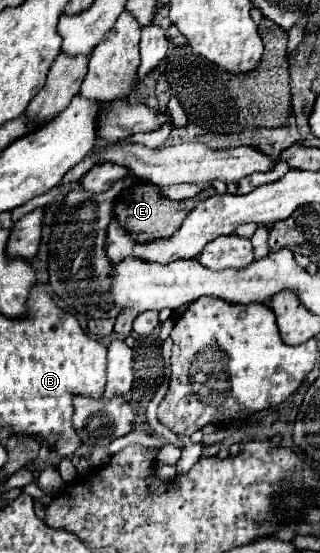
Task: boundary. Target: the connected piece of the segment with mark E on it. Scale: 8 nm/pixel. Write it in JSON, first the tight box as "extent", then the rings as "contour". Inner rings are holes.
{"extent":[113,183,195,241],"contour":[[[137,183],[131,189],[131,193],[119,195],[113,215],[137,241],[153,241],[153,239],[161,239],[161,237],[171,237],[181,227],[181,223],[185,221],[189,211],[193,209],[193,203],[195,203],[195,199],[169,201],[159,195],[159,187],[149,185],[149,183]]]}

